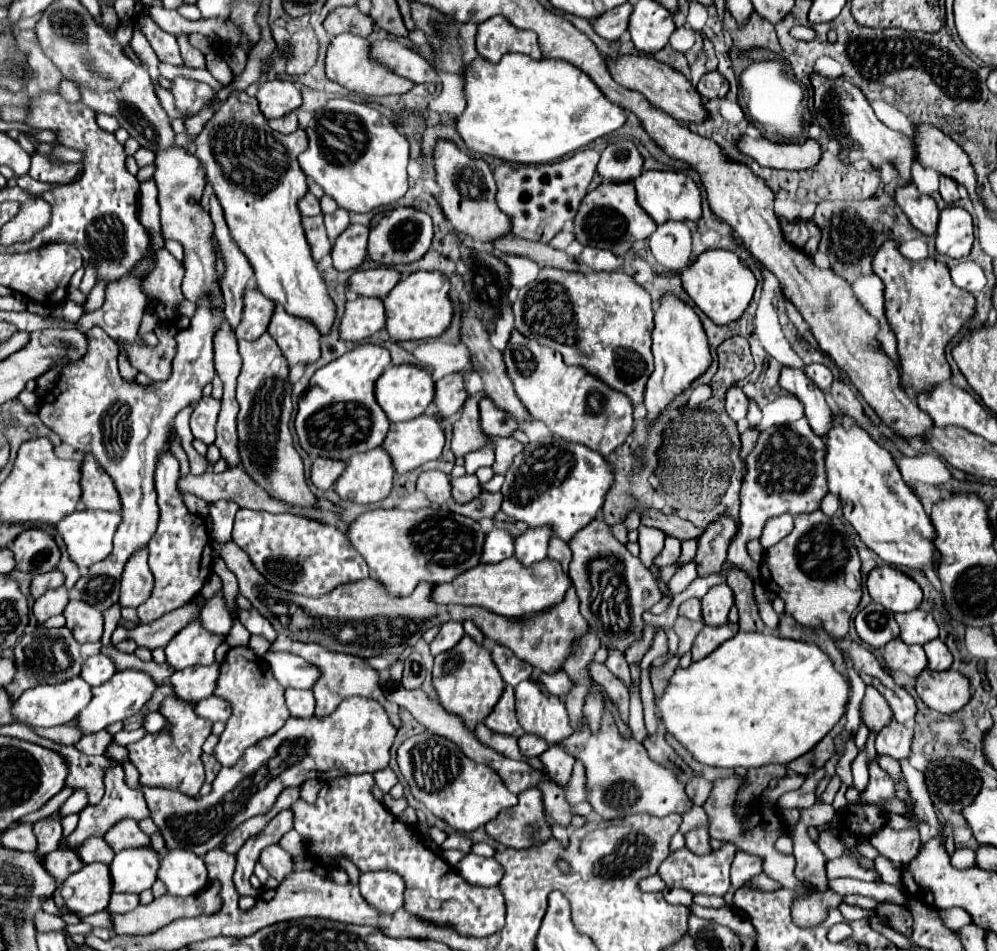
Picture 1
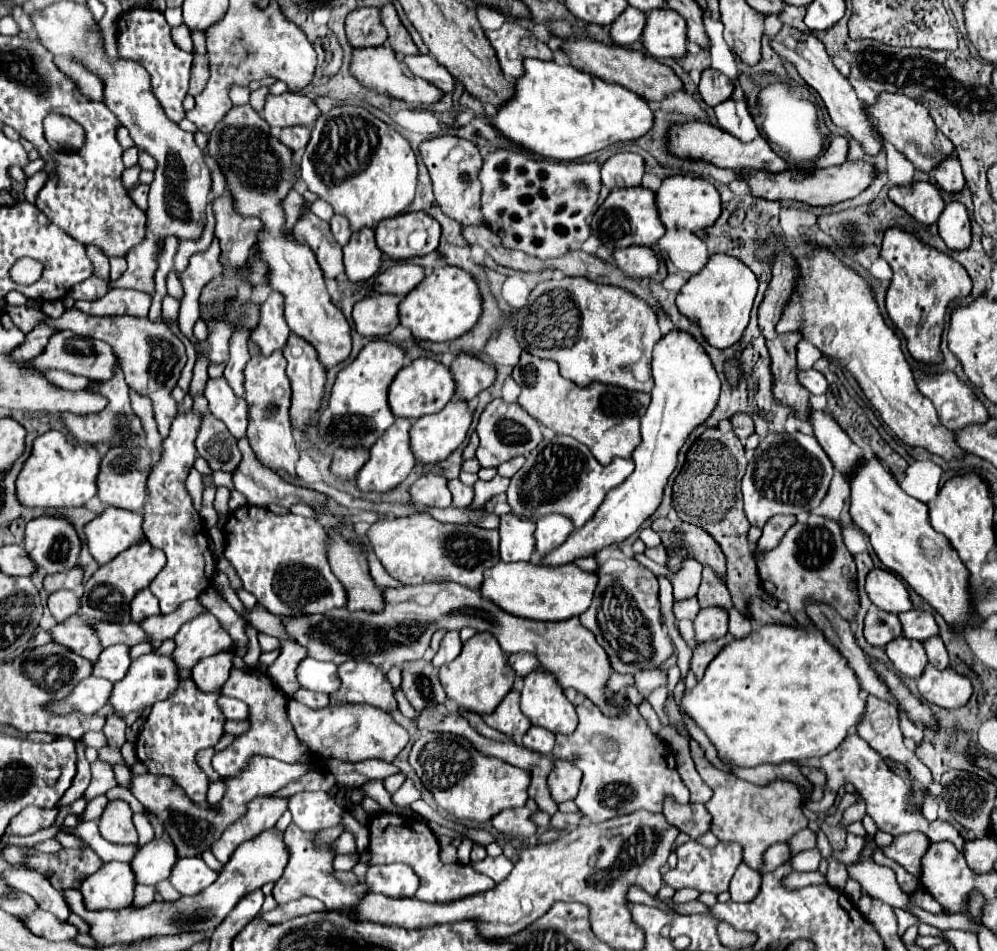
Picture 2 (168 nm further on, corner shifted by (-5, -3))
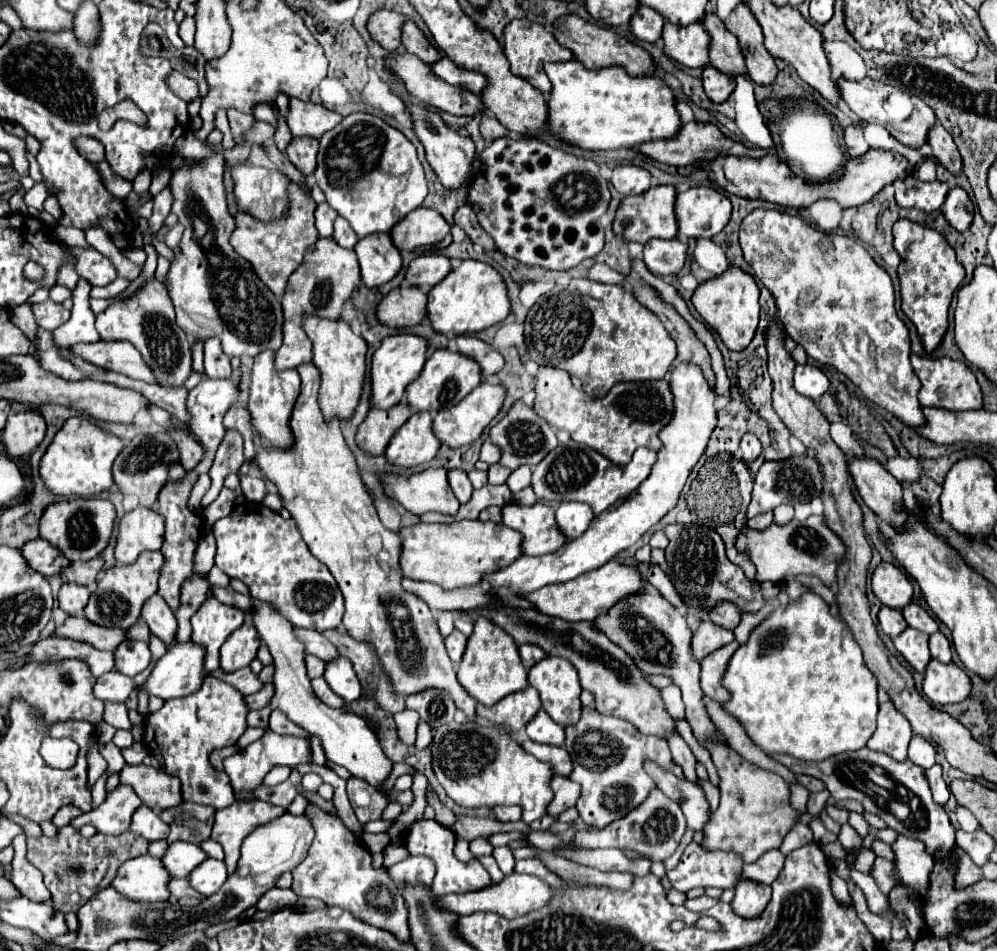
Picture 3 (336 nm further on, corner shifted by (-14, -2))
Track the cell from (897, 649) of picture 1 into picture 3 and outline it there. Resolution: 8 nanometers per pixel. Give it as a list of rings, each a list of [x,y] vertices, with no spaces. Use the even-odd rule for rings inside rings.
[[[907,627],[901,635],[897,635],[893,639],[895,643],[895,649],[919,671],[923,673],[927,663],[931,661],[931,655],[929,655],[929,647],[927,647],[927,635],[921,633],[921,631],[915,631],[911,627]]]

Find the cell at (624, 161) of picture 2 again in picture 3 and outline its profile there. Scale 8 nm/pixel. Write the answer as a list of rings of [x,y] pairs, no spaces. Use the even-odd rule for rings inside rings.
[[[625,165],[613,169],[611,183],[621,195],[641,195],[651,187],[651,175],[641,167]]]

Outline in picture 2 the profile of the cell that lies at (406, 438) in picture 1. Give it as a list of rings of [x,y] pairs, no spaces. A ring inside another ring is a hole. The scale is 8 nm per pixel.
[[[452,400],[450,404],[444,406],[444,410],[418,418],[410,428],[410,448],[412,448],[416,462],[436,464],[448,458],[464,442],[470,422],[472,422],[472,412],[468,410],[468,404],[462,400]]]

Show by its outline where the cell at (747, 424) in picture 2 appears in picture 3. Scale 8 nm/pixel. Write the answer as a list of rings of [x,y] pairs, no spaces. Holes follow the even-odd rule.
[[[745,435],[745,437],[741,439],[741,461],[743,461],[747,467],[751,467],[753,461],[755,461],[759,455],[761,455],[761,443],[759,443],[759,439],[757,439],[755,435]]]

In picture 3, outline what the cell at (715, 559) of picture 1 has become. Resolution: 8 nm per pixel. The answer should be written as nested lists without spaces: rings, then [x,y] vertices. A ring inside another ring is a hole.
[[[719,605],[719,609],[713,609],[709,617],[715,625],[721,625],[725,629],[735,629],[741,621],[741,611],[735,609],[735,605]]]

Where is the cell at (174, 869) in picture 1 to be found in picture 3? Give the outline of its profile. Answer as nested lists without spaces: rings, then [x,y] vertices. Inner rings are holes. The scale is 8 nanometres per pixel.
[[[205,859],[201,865],[197,865],[193,869],[193,873],[189,875],[191,887],[209,897],[213,893],[217,893],[221,889],[221,885],[227,881],[227,869],[223,865],[223,861],[217,859]]]

